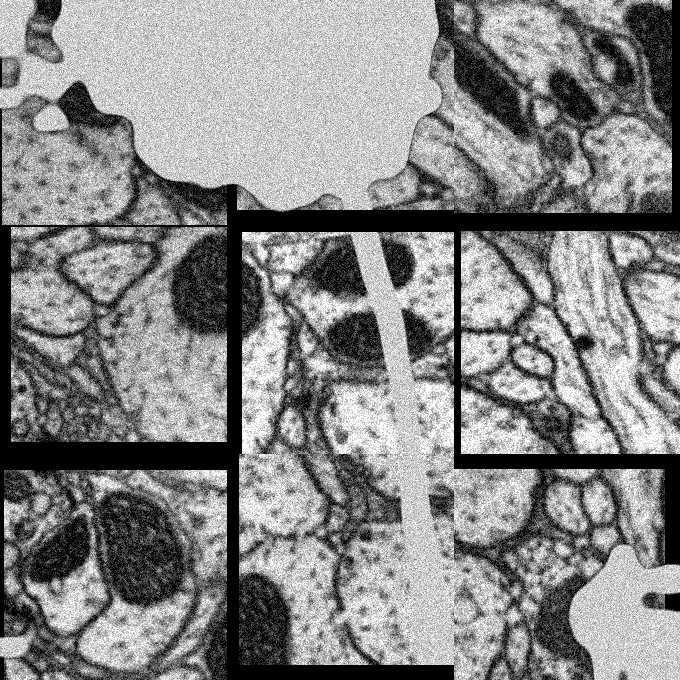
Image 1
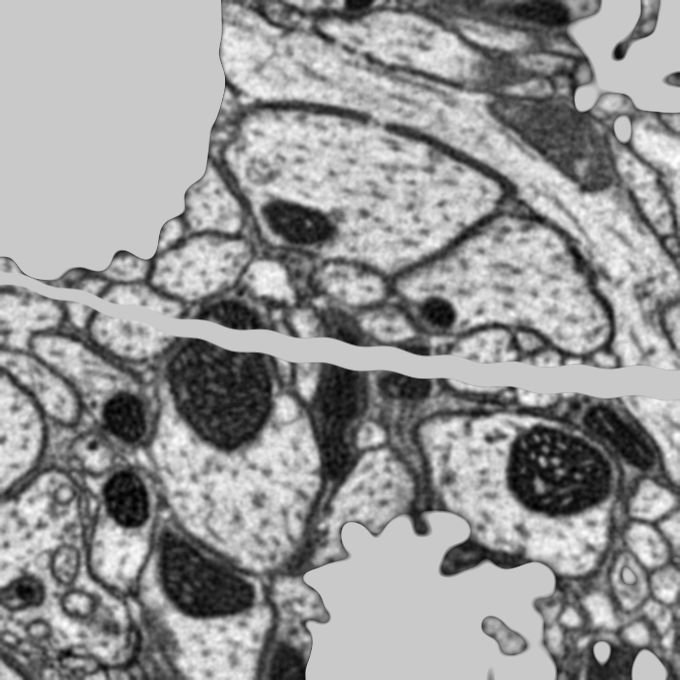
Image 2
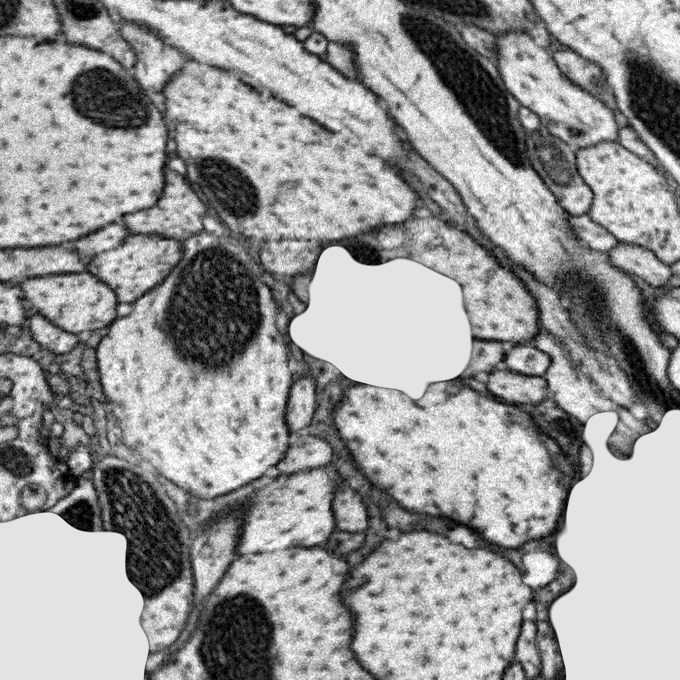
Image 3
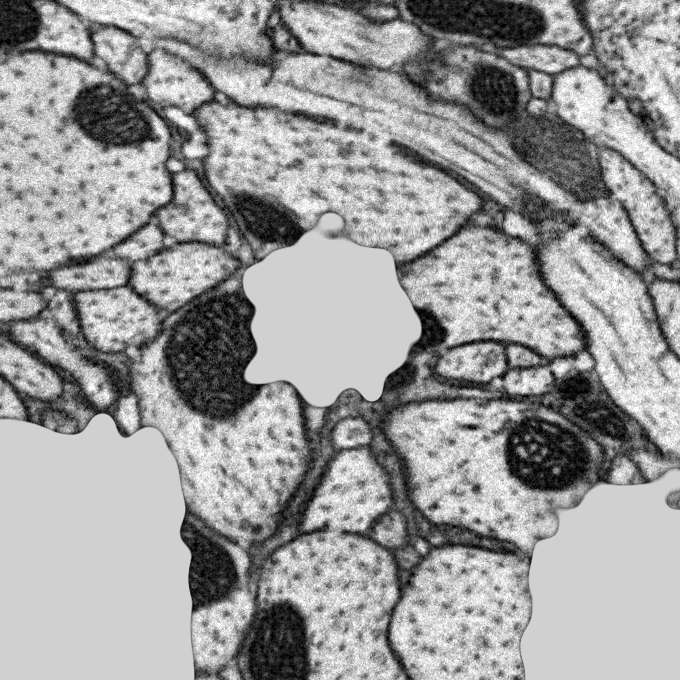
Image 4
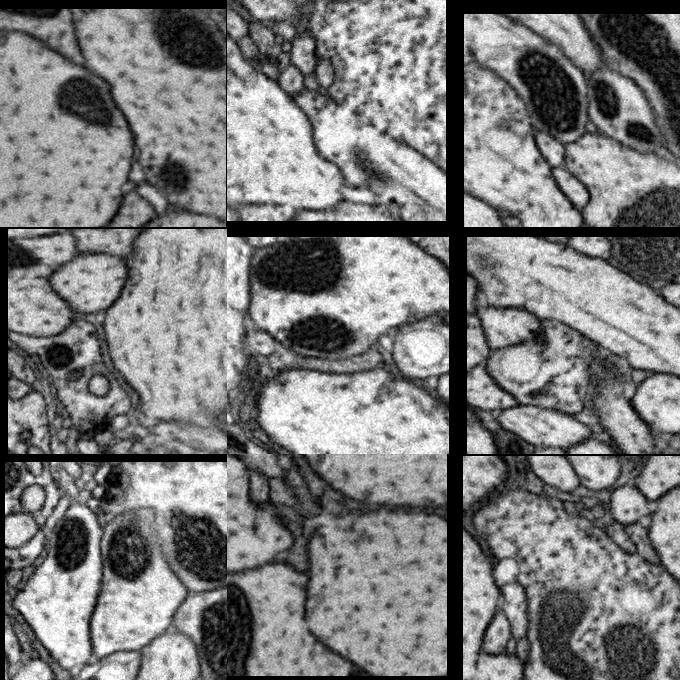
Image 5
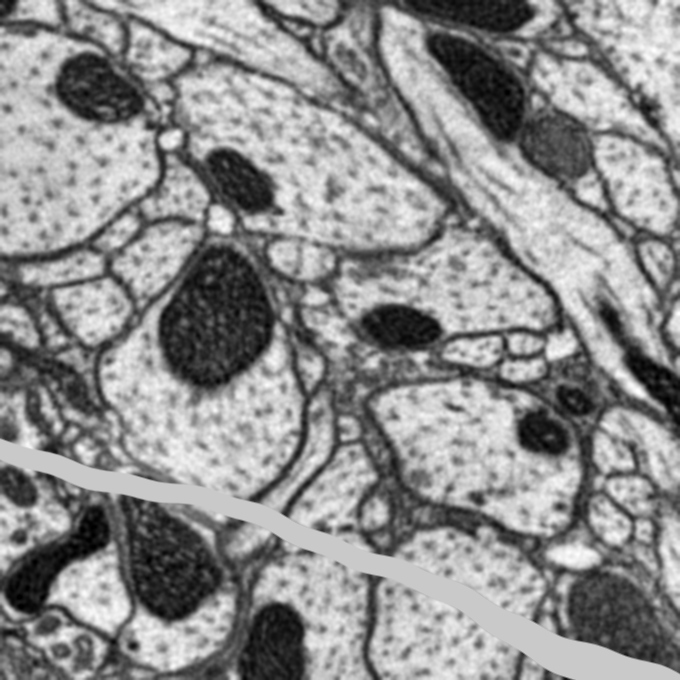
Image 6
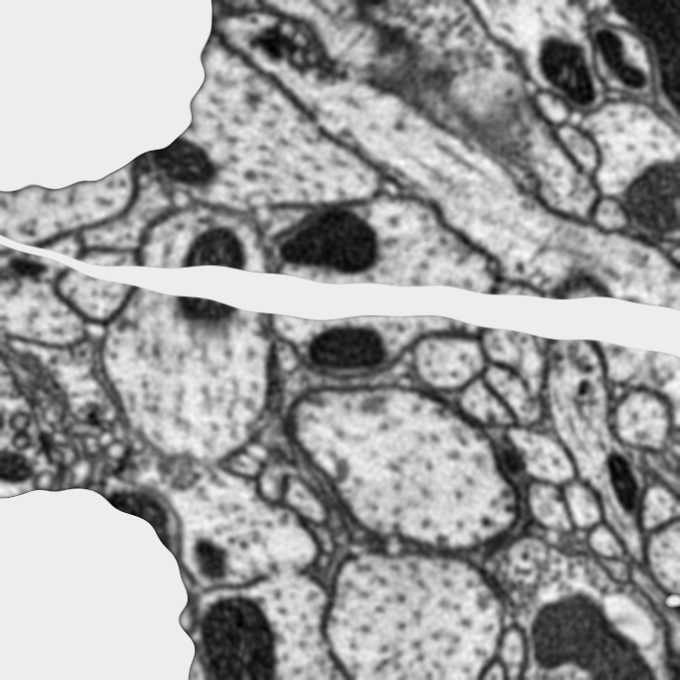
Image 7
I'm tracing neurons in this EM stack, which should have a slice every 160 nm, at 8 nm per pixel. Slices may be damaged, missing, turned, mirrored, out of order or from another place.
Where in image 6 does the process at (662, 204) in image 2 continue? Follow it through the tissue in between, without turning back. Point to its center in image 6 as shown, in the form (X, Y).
(636, 175)

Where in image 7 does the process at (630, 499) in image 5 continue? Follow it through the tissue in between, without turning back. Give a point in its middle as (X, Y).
(603, 542)

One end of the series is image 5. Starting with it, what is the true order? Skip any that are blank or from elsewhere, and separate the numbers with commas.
5, 7, 1, 3, 6, 4, 2

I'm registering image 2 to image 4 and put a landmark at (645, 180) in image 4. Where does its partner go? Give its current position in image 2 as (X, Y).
(647, 166)

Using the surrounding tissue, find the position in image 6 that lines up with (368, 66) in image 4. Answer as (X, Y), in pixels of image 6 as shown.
(368, 53)

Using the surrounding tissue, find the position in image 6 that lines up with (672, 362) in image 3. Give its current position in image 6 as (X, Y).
(653, 330)

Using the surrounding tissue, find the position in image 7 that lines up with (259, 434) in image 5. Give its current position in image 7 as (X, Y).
(265, 449)

